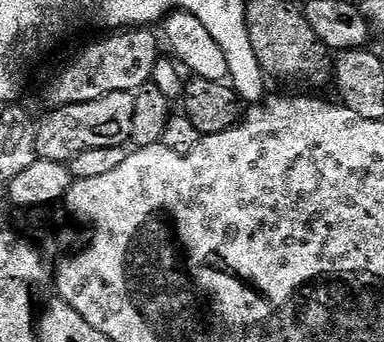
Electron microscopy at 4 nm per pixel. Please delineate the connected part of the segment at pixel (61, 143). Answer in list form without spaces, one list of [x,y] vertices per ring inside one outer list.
[[[131,92],[110,94],[94,102],[52,108],[44,117],[39,117],[36,126],[36,154],[39,159],[62,164],[82,154],[82,150],[119,148],[131,141],[133,124],[134,95]]]

